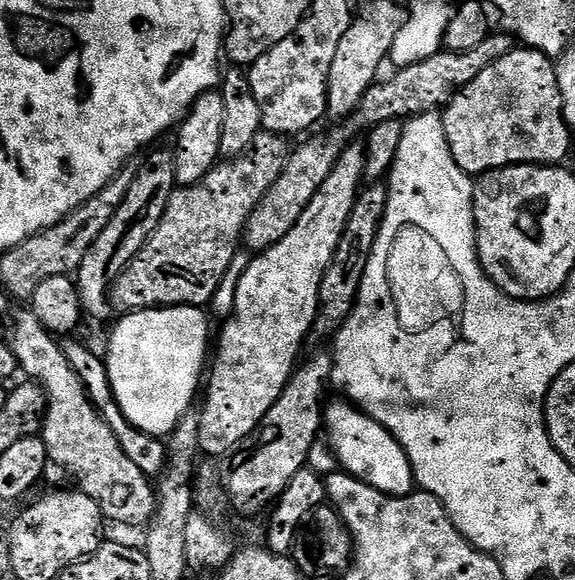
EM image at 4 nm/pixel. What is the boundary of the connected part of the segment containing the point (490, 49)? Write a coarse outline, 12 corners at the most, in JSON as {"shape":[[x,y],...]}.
{"shape":[[508,34],[441,50],[373,84],[337,128],[288,157],[244,227],[259,254],[282,242],[356,136],[440,112]]}

